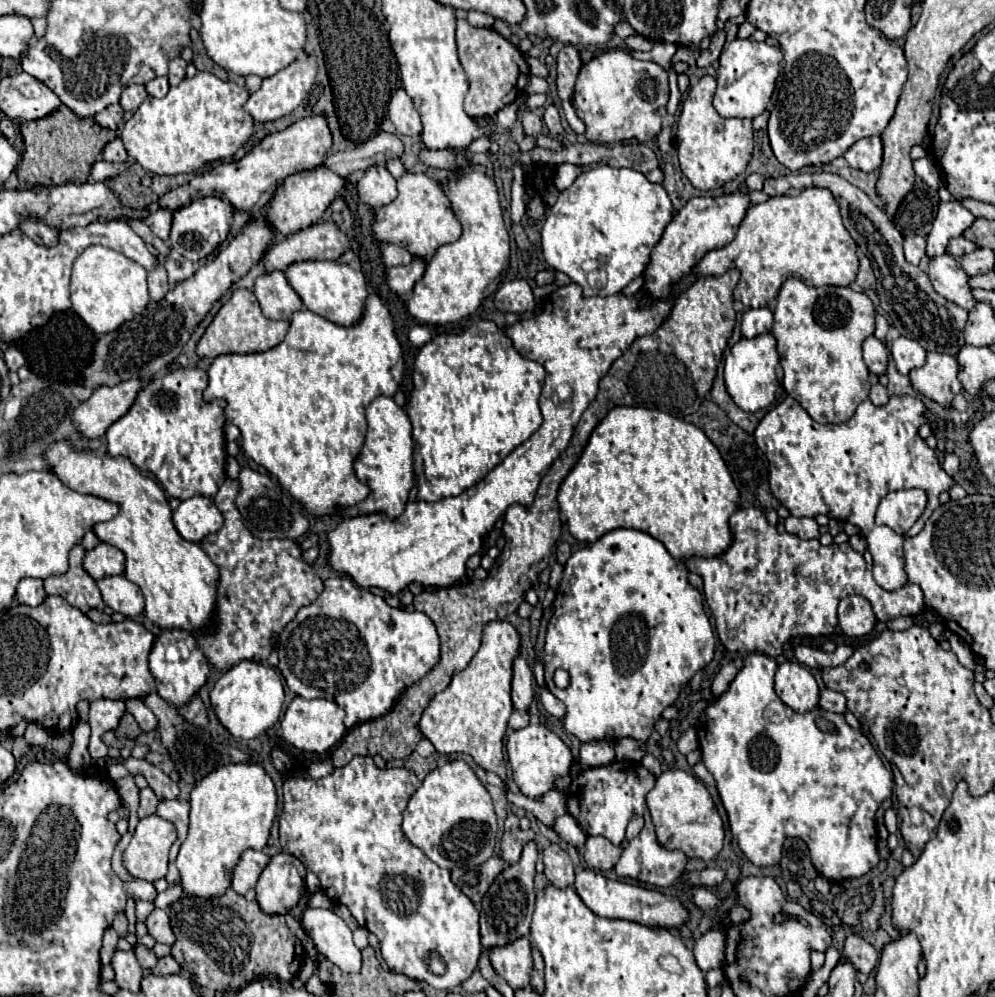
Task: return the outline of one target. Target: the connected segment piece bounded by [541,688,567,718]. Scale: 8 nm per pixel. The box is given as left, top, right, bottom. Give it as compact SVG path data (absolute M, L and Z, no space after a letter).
M547 688L541 690L541 702L543 702L543 708L545 708L549 714L557 716L557 718L563 718L565 712L567 712L565 704L563 704L561 700L557 700L557 698L547 690Z

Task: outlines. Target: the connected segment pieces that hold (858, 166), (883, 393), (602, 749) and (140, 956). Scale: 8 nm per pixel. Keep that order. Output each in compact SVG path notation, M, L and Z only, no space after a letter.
M879 136L861 138L843 154L847 164L855 170L861 170L861 172L879 170L881 156L883 156L883 144L881 144Z
M873 384L871 390L869 390L869 398L875 406L883 406L887 400L889 400L889 394L887 394L887 388L883 384Z
M593 740L593 742L581 744L579 760L585 766L605 766L605 764L611 764L615 757L613 744L607 740Z
M141 942L133 944L133 952L135 952L135 956L137 956L137 960L139 960L141 968L145 968L145 970L151 970L151 968L155 966L155 962L157 962L157 956L153 954L153 950L145 948Z

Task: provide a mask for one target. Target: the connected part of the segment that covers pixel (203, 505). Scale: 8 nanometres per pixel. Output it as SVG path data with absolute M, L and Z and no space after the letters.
M193 496L183 500L173 512L173 524L185 540L199 542L223 526L223 516L211 498Z

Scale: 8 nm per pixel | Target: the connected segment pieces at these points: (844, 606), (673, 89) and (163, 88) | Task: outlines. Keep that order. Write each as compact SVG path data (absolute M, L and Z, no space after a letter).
M847 596L839 602L839 626L847 636L865 636L873 630L875 614L863 596Z
M671 71L668 74L670 97L666 106L668 114L674 115L679 109L682 94L677 85L678 74L675 71Z
M161 76L161 78L153 78L151 82L145 84L147 93L155 98L163 98L169 90L169 80L167 76Z

